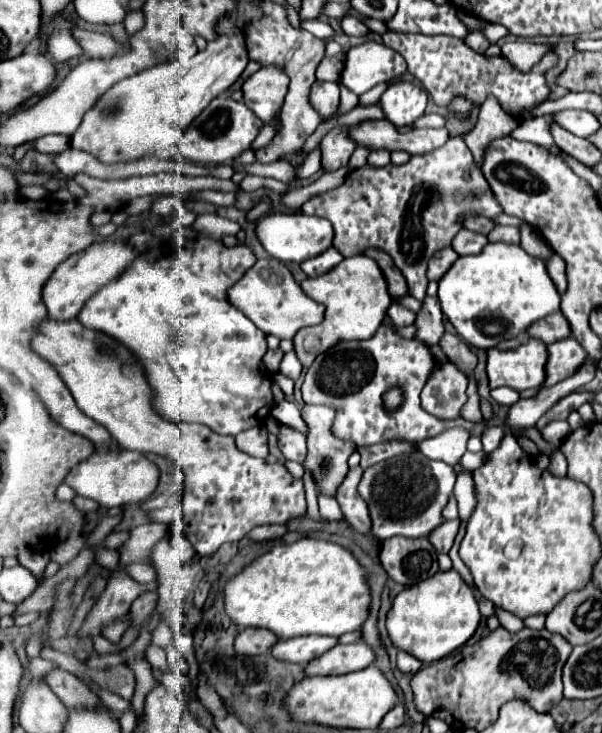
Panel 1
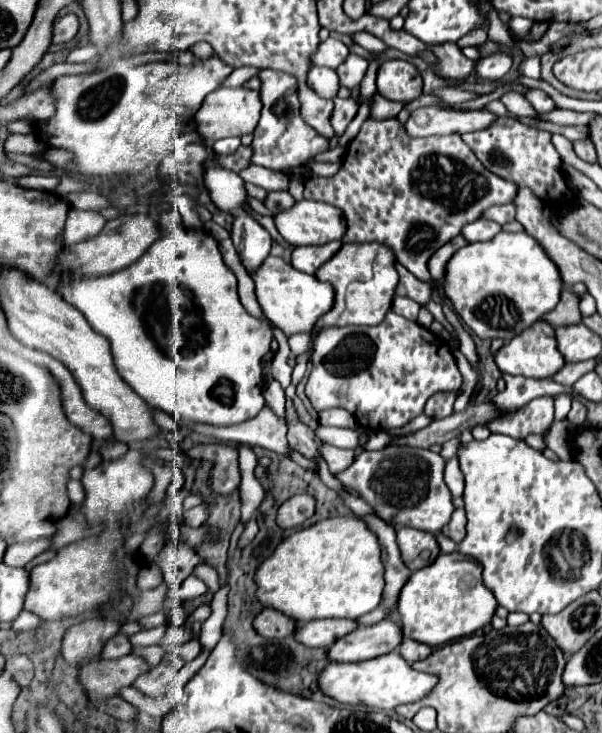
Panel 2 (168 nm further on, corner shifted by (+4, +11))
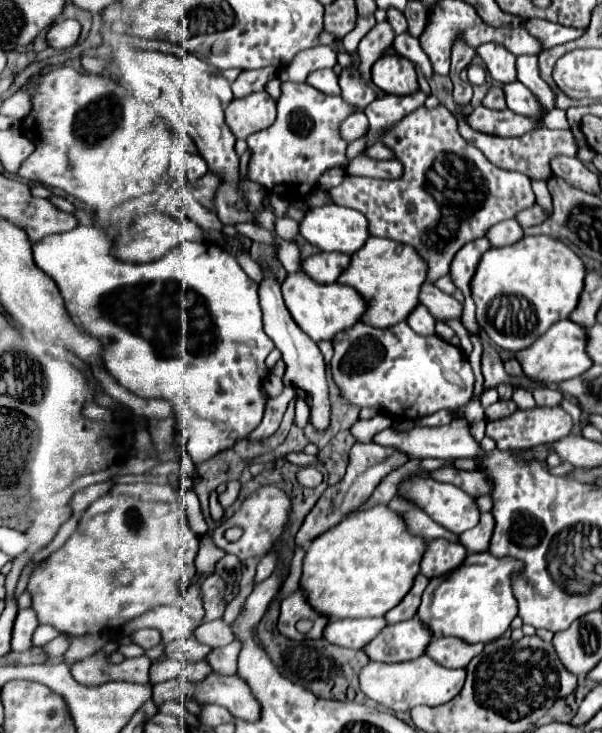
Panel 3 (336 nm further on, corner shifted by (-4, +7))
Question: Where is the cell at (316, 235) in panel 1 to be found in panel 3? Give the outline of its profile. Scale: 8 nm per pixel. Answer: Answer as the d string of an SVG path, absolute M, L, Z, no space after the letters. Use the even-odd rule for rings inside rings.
M325 204L327 208L319 206L319 208L311 208L305 212L301 224L299 224L299 234L313 246L317 246L319 250L337 250L343 254L353 254L355 250L359 250L365 240L369 238L367 232L367 220L361 212L353 210L353 208L345 208L345 206L337 206L337 204Z

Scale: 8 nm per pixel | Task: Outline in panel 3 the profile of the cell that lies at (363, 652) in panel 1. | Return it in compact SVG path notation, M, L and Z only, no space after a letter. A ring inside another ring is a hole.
M417 620L389 624L363 650L375 662L405 662L423 656L431 632Z

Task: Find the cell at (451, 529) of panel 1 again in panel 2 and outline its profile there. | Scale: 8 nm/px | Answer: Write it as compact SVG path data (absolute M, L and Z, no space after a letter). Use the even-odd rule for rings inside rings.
M457 508L457 510L453 512L453 516L451 516L451 522L449 522L441 532L459 544L459 542L465 538L465 524L467 524L467 520L465 520L465 510L463 510L463 508Z

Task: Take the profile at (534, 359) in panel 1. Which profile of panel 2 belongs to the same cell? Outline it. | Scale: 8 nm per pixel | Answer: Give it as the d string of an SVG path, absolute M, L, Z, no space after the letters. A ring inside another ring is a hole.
M537 322L533 328L527 328L521 332L521 336L507 342L497 354L495 362L501 372L513 374L513 376L525 376L525 378L551 378L555 372L559 372L565 364L565 358L561 358L561 352L557 348L557 336L555 328L547 322Z

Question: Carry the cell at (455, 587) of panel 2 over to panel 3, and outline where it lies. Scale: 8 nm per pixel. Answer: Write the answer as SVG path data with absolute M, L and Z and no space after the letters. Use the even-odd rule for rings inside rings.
M489 552L469 554L467 560L459 568L429 580L429 584L423 592L421 606L417 608L417 618L431 630L433 638L453 636L453 638L459 638L467 644L491 642L491 640L503 636L505 630L509 628L511 620L517 616L517 600L515 600L513 590L511 590L513 570L521 570L521 562L517 562L513 558L495 558Z

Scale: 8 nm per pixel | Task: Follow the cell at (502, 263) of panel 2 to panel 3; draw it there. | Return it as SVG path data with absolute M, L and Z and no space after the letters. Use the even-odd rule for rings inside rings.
M525 236L511 246L489 248L471 280L477 324L495 346L519 352L545 334L551 324L565 320L573 312L583 290L583 278L585 266L581 258L567 244L549 236Z

